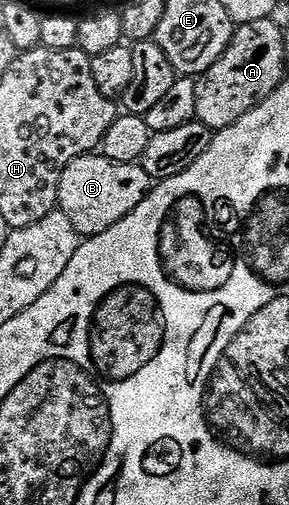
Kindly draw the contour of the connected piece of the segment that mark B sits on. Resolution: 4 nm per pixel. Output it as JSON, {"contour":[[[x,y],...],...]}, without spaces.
{"contour":[[[99,154],[79,156],[74,158],[74,162],[70,162],[70,166],[66,166],[66,170],[62,170],[62,182],[58,186],[58,198],[60,199],[58,208],[66,214],[66,218],[70,218],[70,226],[74,226],[74,230],[81,238],[97,236],[110,230],[110,226],[122,222],[126,214],[134,211],[148,197],[153,187],[154,181],[146,174],[143,163],[110,162],[110,158]]]}

